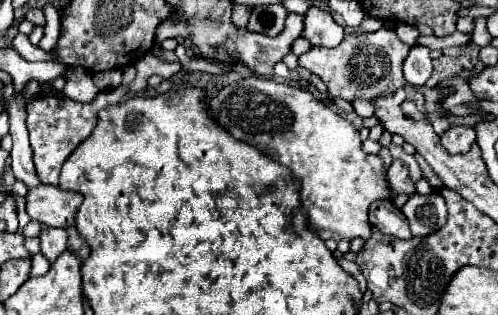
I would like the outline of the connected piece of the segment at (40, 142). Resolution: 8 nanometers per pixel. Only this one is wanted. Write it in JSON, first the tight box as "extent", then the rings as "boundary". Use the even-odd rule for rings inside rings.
{"extent":[26,86,128,184],"boundary":[[[124,86],[108,92],[100,92],[96,100],[90,104],[80,104],[70,98],[44,98],[38,96],[26,106],[26,126],[28,126],[30,144],[33,151],[34,166],[42,184],[58,184],[60,168],[68,160],[68,154],[76,150],[76,146],[86,140],[94,126],[98,124],[98,112],[108,106],[116,106],[126,100],[128,90]]]}

